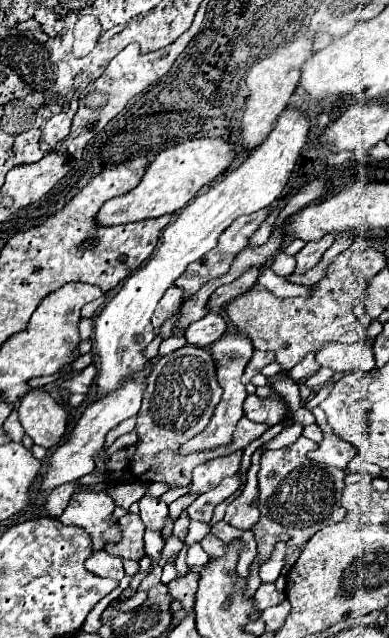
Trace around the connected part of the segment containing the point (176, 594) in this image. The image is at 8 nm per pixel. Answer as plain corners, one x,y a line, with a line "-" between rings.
188,573
182,579
174,579
168,583
168,591
172,595
172,599
178,599
184,607
184,611
192,611
192,603
196,601
196,587
198,587
198,573

